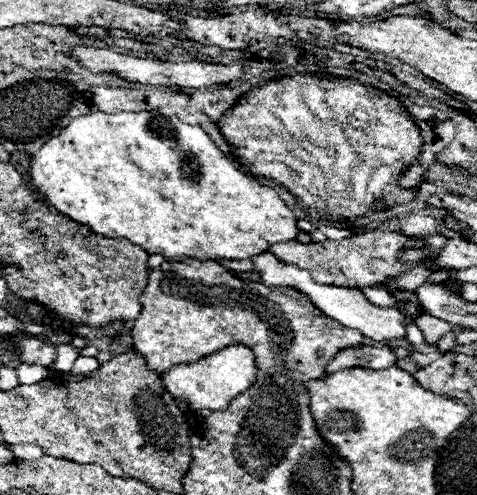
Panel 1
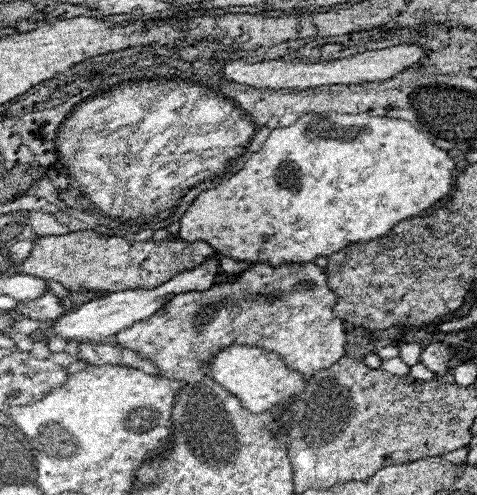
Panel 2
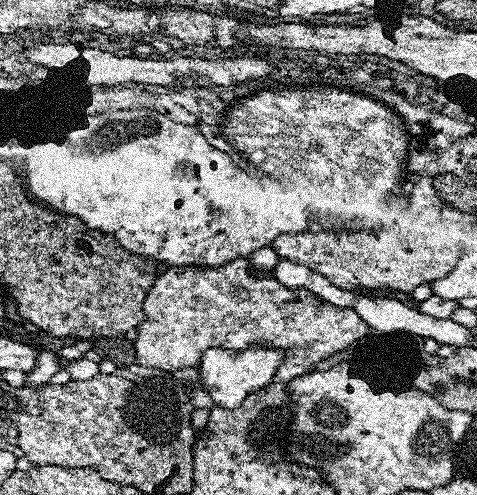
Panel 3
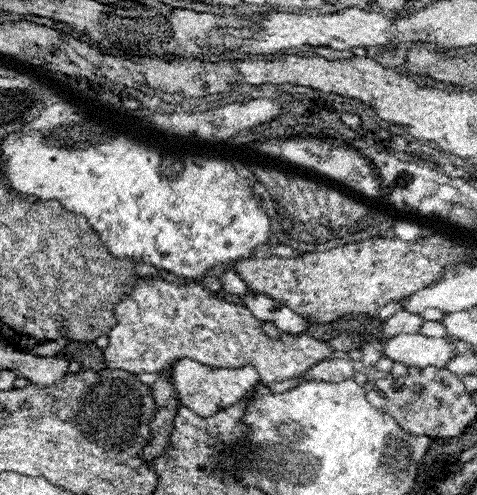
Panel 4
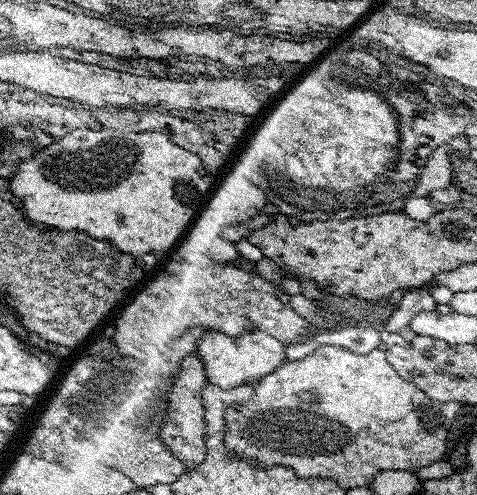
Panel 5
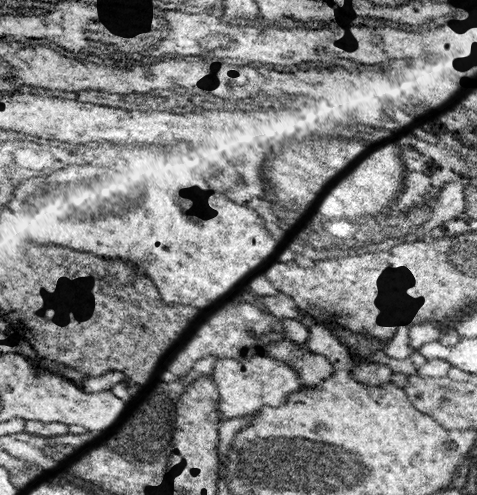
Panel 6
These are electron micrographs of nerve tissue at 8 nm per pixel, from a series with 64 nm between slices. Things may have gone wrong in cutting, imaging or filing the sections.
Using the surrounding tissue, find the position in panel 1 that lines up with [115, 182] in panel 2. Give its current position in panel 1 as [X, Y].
[361, 182]

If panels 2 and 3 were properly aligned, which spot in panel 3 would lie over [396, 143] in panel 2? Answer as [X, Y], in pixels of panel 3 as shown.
[75, 141]

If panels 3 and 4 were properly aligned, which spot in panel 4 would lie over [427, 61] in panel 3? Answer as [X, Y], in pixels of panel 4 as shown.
[400, 111]

